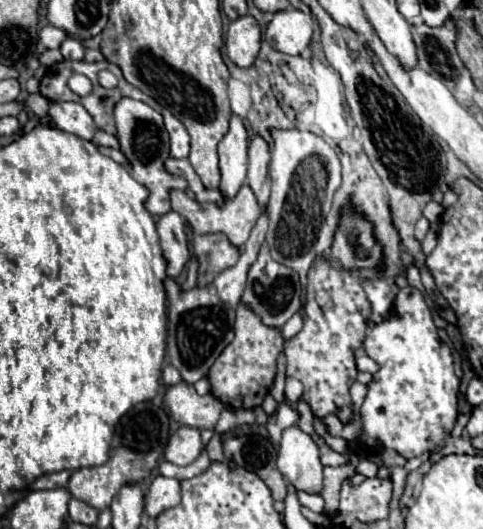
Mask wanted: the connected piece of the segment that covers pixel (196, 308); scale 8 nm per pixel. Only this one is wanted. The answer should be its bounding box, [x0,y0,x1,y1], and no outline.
[166,210,268,382]

